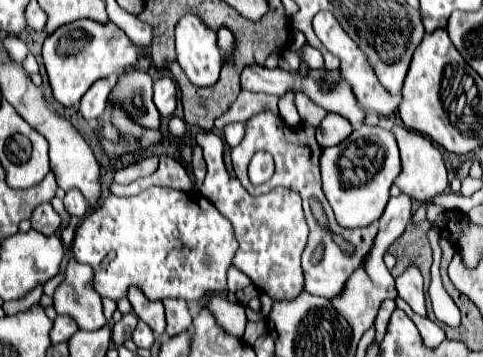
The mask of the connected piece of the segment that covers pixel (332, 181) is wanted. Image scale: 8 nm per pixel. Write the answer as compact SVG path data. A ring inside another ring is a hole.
M370 127L370 137L366 139L356 129L340 145L324 149L320 157L322 191L336 215L338 225L344 225L346 229L366 227L382 217L386 201L390 199L390 187L400 173L400 155L392 131Z

